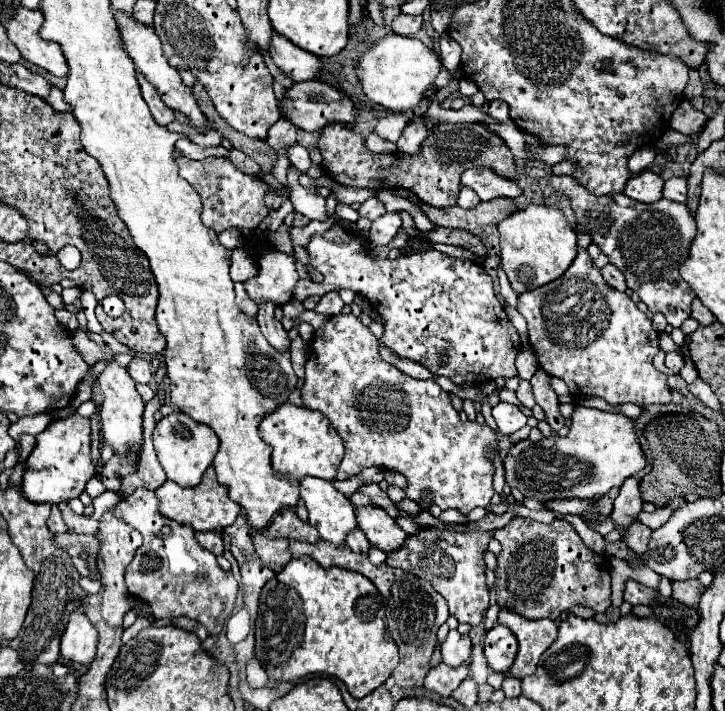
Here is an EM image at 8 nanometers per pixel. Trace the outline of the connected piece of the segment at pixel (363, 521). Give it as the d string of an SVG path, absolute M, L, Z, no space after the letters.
M356 507L356 521L366 533L370 545L386 555L404 547L408 535L386 515L386 511L378 511L378 507Z

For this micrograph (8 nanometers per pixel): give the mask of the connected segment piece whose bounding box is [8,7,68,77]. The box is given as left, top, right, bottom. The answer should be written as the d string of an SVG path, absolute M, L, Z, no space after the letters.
M18 7L16 15L8 23L8 39L20 49L22 59L46 69L56 77L66 77L68 65L62 55L62 49L54 41L44 41L40 37L42 11Z

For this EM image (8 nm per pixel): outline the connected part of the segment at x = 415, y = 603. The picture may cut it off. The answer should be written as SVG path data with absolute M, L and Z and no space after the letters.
M290 541L290 551L294 557L302 557L308 555L312 559L316 559L322 567L344 567L356 573L362 573L364 577L368 577L376 589L382 593L384 603L386 603L386 625L388 631L392 635L392 639L398 645L400 651L400 663L394 669L392 677L396 679L396 685L402 689L416 689L424 685L424 677L426 671L430 671L430 655L436 647L436 631L438 627L448 619L448 605L444 601L444 597L424 579L396 569L396 567L388 567L386 563L382 563L382 567L376 567L370 563L368 557L358 555L354 551L350 551L346 545L336 547L332 543L326 541L318 541L318 543L304 543L304 541Z

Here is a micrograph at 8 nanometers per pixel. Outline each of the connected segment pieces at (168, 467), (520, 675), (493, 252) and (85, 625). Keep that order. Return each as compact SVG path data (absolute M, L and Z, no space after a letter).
M174 411L156 423L154 447L166 477L182 487L194 487L200 483L204 471L212 465L212 459L218 453L218 437L210 431L210 427L194 423L194 419L186 417L182 411Z
M500 607L498 623L508 627L518 639L518 655L508 671L516 679L524 679L534 673L540 655L554 643L558 627L554 621L530 621L506 607Z
M494 199L488 203L478 203L474 209L462 209L458 205L436 209L424 203L418 203L422 213L436 225L436 227L450 227L450 229L466 229L480 237L488 247L488 261L484 261L484 271L488 271L490 277L496 277L498 267L498 231L496 225L508 217L512 211L516 211L512 199Z
M72 611L60 639L60 655L64 659L88 665L94 659L96 643L98 635L94 631L94 625L86 619L82 611Z

